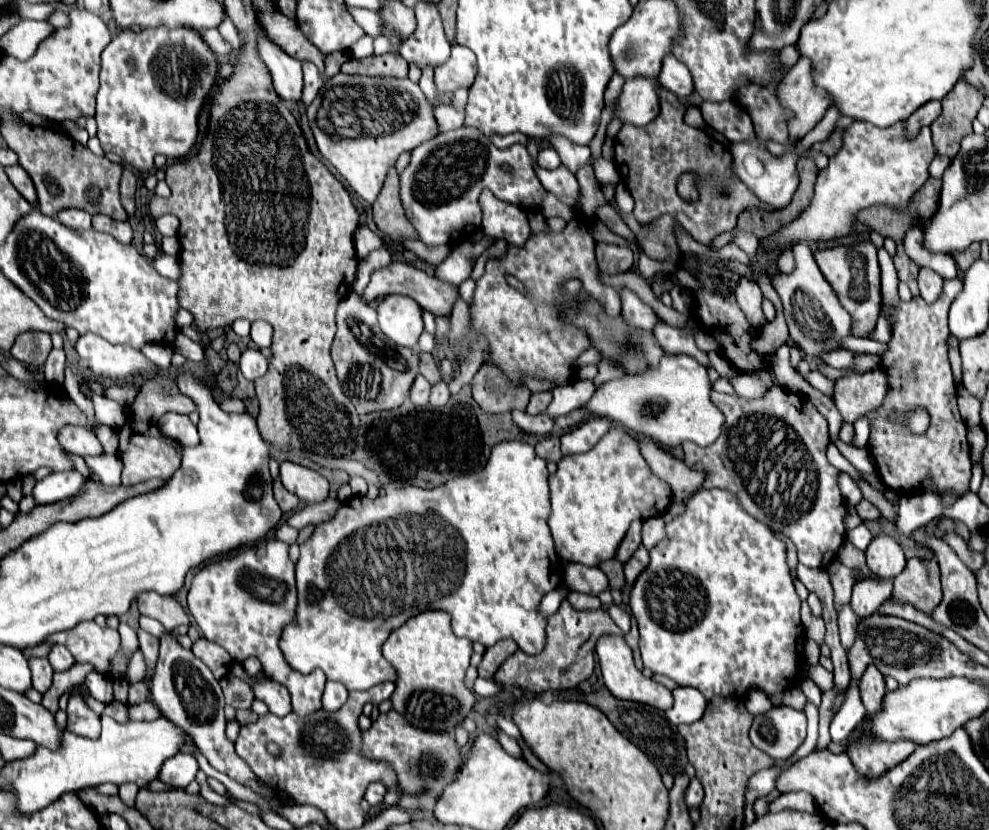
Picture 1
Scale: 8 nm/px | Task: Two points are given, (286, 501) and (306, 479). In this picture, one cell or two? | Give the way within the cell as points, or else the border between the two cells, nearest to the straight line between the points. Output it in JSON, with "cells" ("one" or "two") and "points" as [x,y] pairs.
{"cells":"two","points":[[279,478],[282,484],[284,484],[284,488],[295,495],[295,497],[298,497],[302,505]]}

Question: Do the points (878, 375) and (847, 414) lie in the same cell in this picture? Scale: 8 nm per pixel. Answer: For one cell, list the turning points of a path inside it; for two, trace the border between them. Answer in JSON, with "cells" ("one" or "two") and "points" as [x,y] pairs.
{"cells":"one","points":[[866,399]]}

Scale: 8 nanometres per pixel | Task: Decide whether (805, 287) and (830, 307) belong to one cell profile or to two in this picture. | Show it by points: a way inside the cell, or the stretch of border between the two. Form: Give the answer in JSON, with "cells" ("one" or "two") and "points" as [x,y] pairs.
{"cells":"one","points":[[808,287]]}

